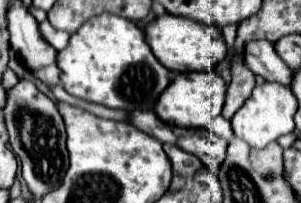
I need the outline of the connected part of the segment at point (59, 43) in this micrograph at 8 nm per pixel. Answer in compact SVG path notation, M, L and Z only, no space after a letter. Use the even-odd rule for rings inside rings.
M48 21L40 23L40 33L42 33L42 37L44 37L52 47L56 47L56 49L64 49L64 47L68 45L68 39L70 39L68 33L54 29Z

